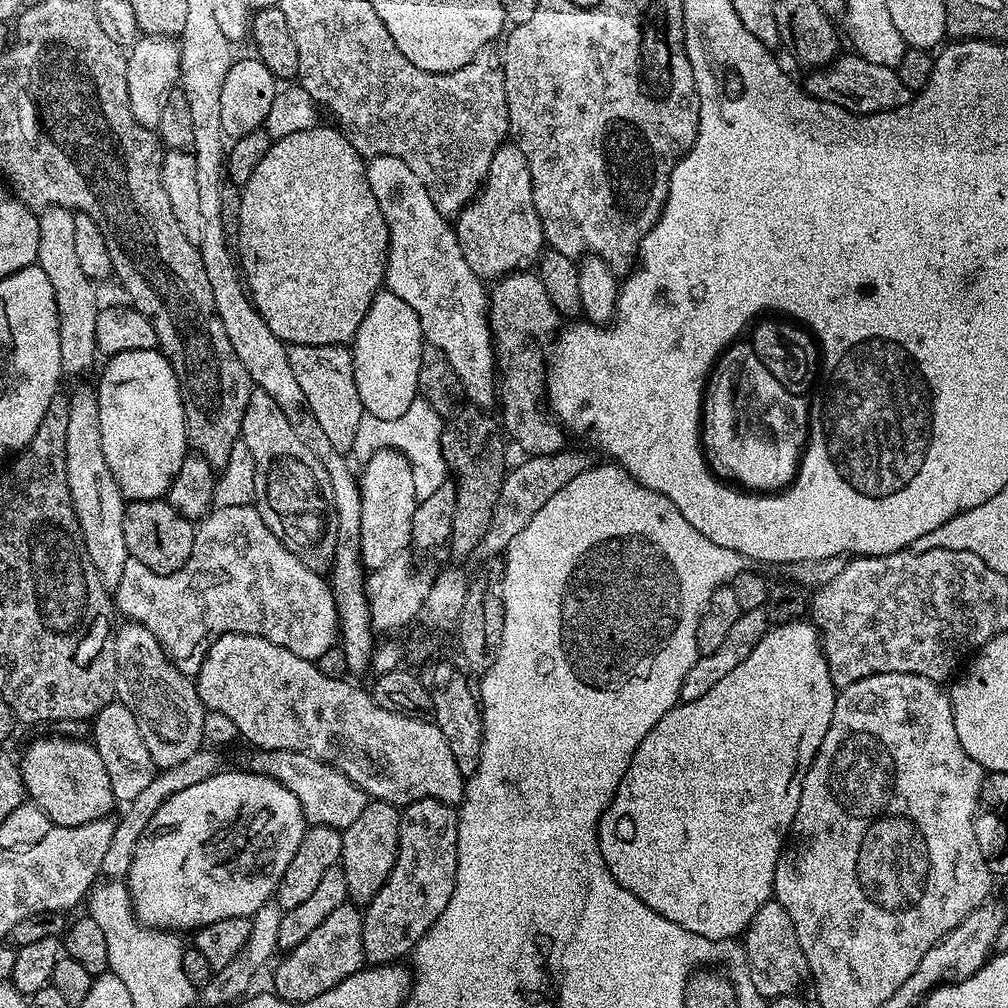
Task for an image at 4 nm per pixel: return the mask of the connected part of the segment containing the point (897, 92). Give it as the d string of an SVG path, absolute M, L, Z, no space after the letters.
M855 54L844 55L837 55L831 64L808 72L806 90L810 95L862 116L868 116L872 112L885 112L908 103L910 93L906 86L902 86L902 78L898 78L894 68L878 66L878 62L866 62L866 58Z

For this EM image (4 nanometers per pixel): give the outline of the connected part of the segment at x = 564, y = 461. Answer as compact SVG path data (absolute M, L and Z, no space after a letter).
M565 448L553 455L538 455L524 459L514 470L509 469L504 476L502 489L499 490L498 502L494 506L494 514L491 515L490 527L486 530L485 537L480 540L481 553L485 557L497 557L501 555L512 542L515 543L519 536L533 520L534 515L542 510L543 506L566 486L567 482L576 478L592 466L592 460L582 450Z

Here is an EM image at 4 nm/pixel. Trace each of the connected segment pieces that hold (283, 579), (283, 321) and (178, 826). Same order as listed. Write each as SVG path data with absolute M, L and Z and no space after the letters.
M252 504L226 506L225 508L213 507L212 511L195 525L195 530L196 537L194 538L194 546L192 547L190 558L176 572L163 576L154 570L150 570L150 566L142 566L142 562L131 558L128 559L126 566L122 569L122 578L119 579L118 586L114 590L115 611L119 615L121 612L124 618L127 618L129 621L147 626L158 638L160 645L164 647L169 660L177 668L188 674L199 672L200 663L204 661L204 655L208 652L208 647L212 644L212 641L220 636L225 636L228 632L237 632L247 636L261 636L270 642L274 642L279 648L290 649L294 654L298 654L298 658L304 660L304 612L336 612L336 603L334 600L328 600L328 596L332 592L329 581L321 573L315 572L313 568L306 567L294 555L289 546L281 542L280 537L276 535L275 531L266 526L266 522L260 516L260 511Z
M317 126L310 130L298 130L298 134L286 134L286 138L273 140L270 150L266 150L266 158L258 162L254 174L242 186L240 194L240 239L238 241L238 264L242 269L252 304L258 314L274 330L274 334L285 344L301 344L302 346L330 346L331 344L351 345L356 336L358 326L362 326L362 318L366 318L366 310L370 310L372 299L381 291L384 284L384 270L388 254L388 227L382 218L382 210L378 210L378 198L374 198L374 190L370 190L370 178L365 157L360 156L350 146L339 127L323 128Z
M219 770L205 781L197 782L194 786L187 786L184 790L178 790L158 806L156 813L150 818L149 824L138 838L137 845L134 846L133 860L130 862L126 883L132 899L132 909L136 912L136 919L148 928L157 930L181 930L180 928L199 930L208 924L222 922L222 918L234 918L235 916L251 918L262 905L269 903L275 897L278 882L282 878L282 874L286 874L286 866L290 866L290 858L294 858L294 853L298 851L305 831L304 811L298 798L294 798L294 794L286 786L282 786L282 782L264 776L261 772Z

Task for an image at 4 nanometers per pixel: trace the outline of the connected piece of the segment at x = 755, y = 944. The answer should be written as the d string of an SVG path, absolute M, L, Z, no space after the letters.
M770 899L761 906L758 914L748 924L747 932L743 933L742 943L744 946L744 955L748 958L748 973L758 986L761 997L771 998L774 996L790 996L801 991L800 987L810 980L806 954L802 954L802 946L798 946L798 934L794 934L794 922L790 922L790 914L786 914L784 907L776 899Z

